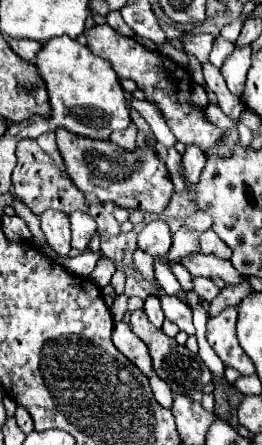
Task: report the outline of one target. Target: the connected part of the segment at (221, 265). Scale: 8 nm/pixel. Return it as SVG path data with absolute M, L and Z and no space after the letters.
M198 254L196 258L188 258L188 262L184 262L184 268L192 274L192 276L208 276L208 278L222 278L226 284L240 284L244 280L242 274L238 274L232 266L230 260L222 260L216 256L204 256Z

